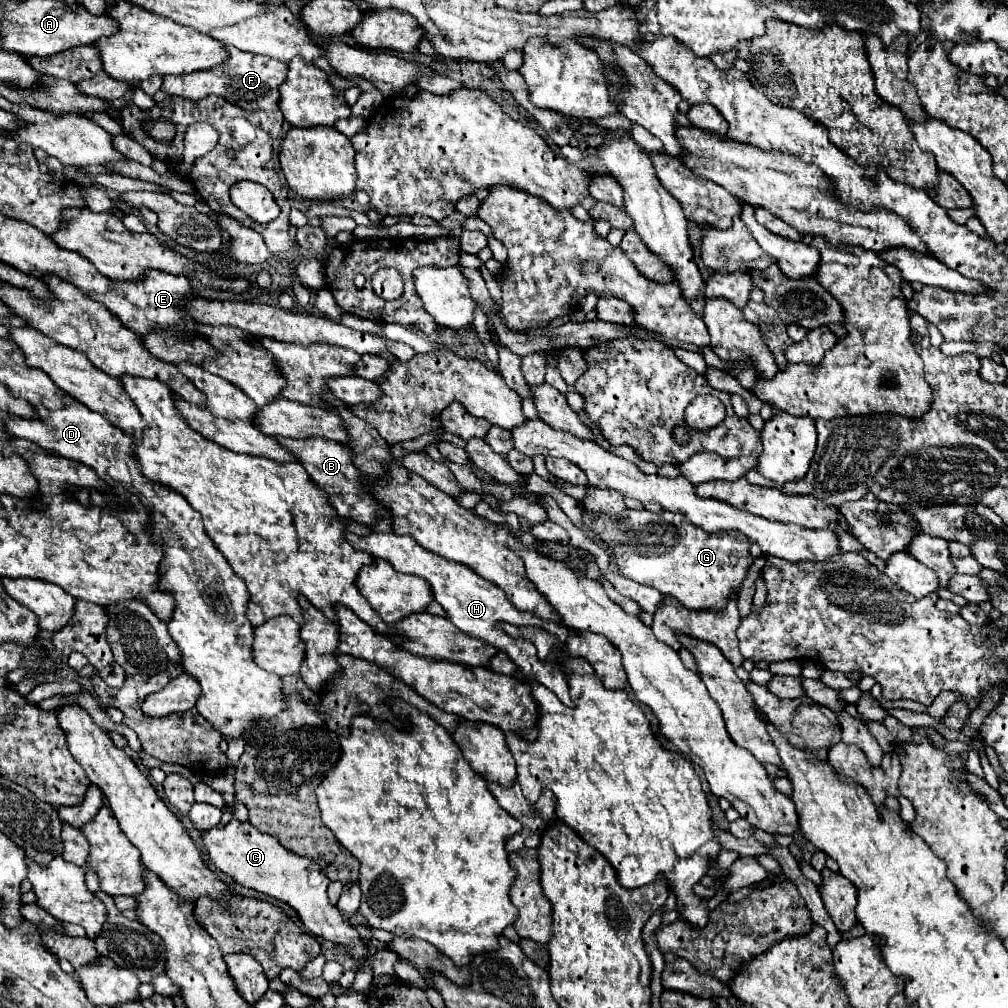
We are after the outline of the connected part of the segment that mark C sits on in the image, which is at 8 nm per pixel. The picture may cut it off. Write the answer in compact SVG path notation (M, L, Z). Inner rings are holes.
M231 820L227 826L217 824L215 828L201 832L201 844L211 856L209 862L217 870L233 878L237 884L291 904L297 910L303 924L307 926L307 932L321 936L333 944L349 946L353 958L367 956L367 948L359 938L359 934L343 918L337 906L333 906L327 900L329 878L321 872L321 868L317 868L317 864L313 864L313 860L303 856L293 856L293 852L285 850L277 840L273 840L273 836L263 834L249 822L239 822L239 820Z

